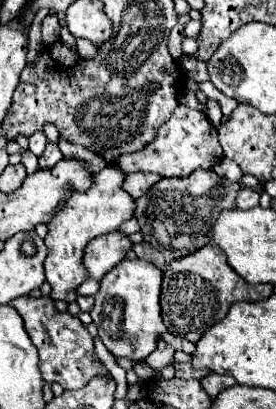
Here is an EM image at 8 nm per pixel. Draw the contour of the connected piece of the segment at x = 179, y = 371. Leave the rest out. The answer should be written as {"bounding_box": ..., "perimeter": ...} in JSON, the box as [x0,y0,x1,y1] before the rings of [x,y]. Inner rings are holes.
{"bounding_box":[176,363,208,379],"perimeter":[[[176,363],[176,377],[182,377],[182,379],[202,379],[208,371],[198,371],[194,369],[190,363]]]}

